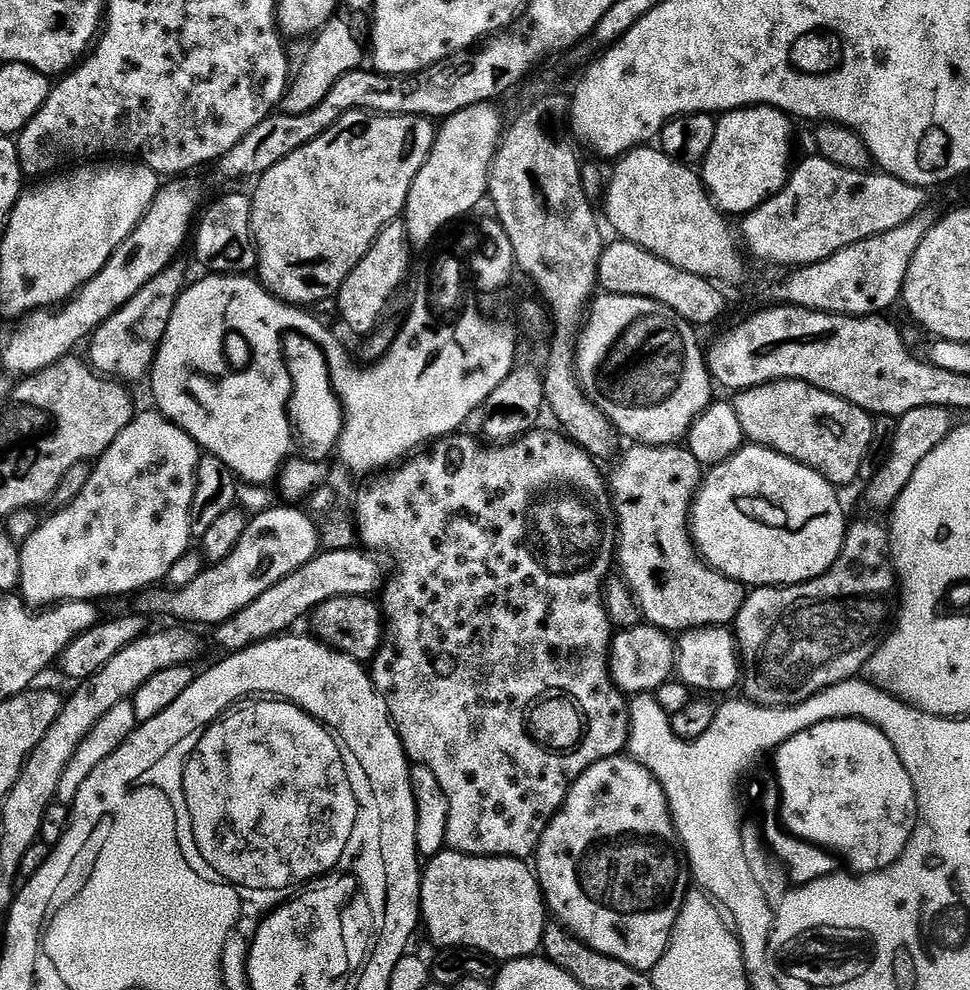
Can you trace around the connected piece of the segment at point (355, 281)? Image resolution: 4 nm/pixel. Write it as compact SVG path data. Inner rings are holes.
M393 222L378 234L378 238L372 243L372 249L354 266L350 278L340 287L338 301L340 300L340 316L356 332L372 334L377 331L376 323L380 315L388 308L392 295L400 288L400 283L408 276L408 267L412 264L414 249L408 241L408 232L403 223Z

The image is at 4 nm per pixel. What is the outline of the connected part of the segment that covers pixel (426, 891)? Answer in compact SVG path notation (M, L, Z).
M451 850L437 853L422 868L420 915L429 938L440 950L473 948L507 962L537 955L544 943L546 905L540 882L525 861L509 856L467 856Z

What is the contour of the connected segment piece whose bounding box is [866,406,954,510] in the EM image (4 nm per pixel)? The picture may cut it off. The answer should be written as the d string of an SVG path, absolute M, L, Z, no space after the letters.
M922 406L922 410L910 410L910 414L899 417L896 421L896 437L890 458L874 474L872 481L866 485L868 500L876 508L891 509L896 500L906 490L906 482L914 474L918 462L934 450L934 446L941 444L952 433L954 427L954 412L951 408L942 406Z

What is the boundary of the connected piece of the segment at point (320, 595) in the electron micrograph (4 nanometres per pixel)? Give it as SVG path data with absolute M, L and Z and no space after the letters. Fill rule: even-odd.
M360 548L342 551L324 550L317 553L310 562L300 567L294 574L287 575L281 582L266 590L238 614L231 616L226 623L214 629L215 644L231 654L250 647L254 643L283 635L302 616L307 617L322 602L334 597L367 596L379 593L385 583L384 568L377 555Z

